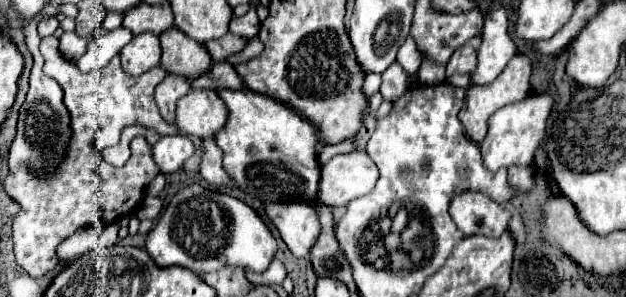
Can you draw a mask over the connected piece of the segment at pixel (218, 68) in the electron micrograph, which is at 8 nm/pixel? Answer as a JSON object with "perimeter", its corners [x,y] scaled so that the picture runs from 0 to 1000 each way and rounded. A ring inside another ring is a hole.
{"perimeter":[[[355,205],[355,212],[342,212],[329,246],[307,266],[304,286],[307,286],[307,300],[351,300],[351,293],[383,300],[390,279],[371,219]]]}

